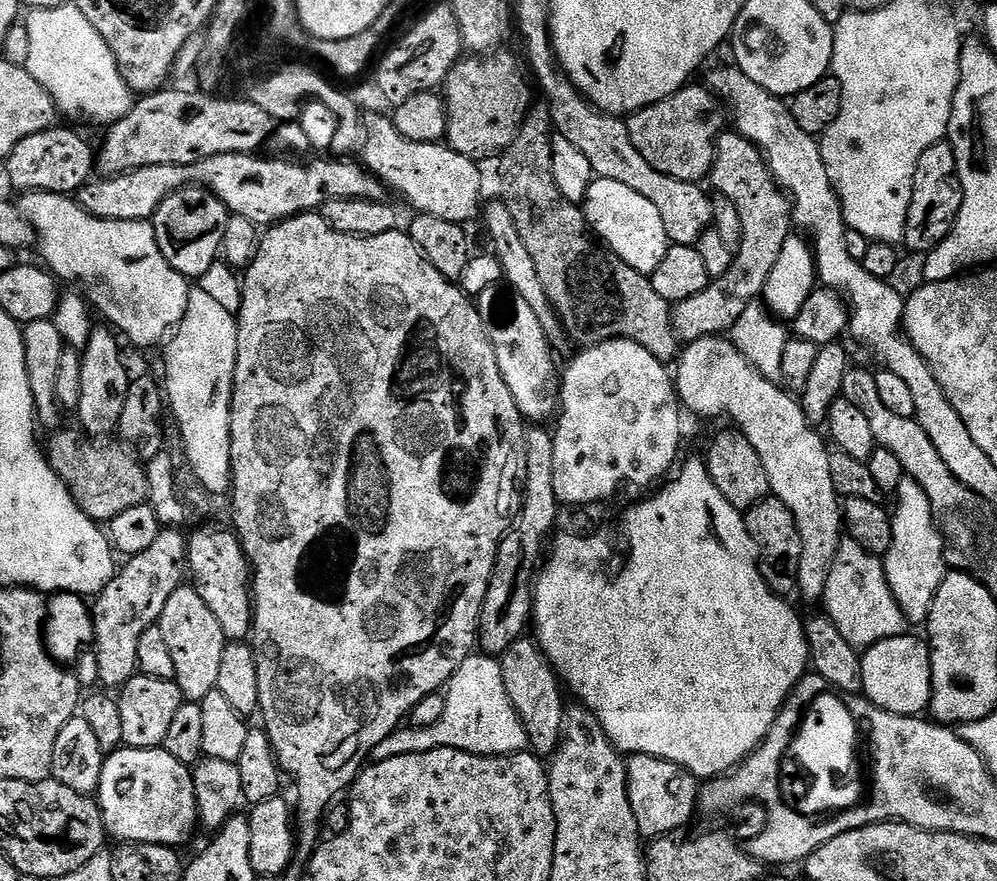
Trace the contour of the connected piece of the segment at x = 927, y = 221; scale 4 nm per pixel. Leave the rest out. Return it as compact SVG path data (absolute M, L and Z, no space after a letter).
M941 142L930 146L930 150L926 150L922 158L918 158L918 170L914 174L903 247L908 247L912 252L920 252L919 254L927 254L936 249L950 234L960 213L963 197L951 144Z

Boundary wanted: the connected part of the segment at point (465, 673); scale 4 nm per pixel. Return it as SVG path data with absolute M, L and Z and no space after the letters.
M483 654L468 656L448 681L444 701L446 710L442 710L442 718L438 718L434 726L401 727L382 738L378 746L374 746L371 759L386 762L386 758L398 758L439 748L473 752L479 756L510 756L528 748L528 735L510 702L510 694L506 694L506 682L502 682L502 666L497 657Z

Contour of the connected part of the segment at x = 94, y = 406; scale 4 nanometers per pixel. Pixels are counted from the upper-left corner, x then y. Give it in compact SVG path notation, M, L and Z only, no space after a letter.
M93 327L82 350L82 398L78 398L78 406L74 409L74 416L80 419L79 427L92 438L108 438L111 437L111 432L113 435L119 429L130 383L128 368L120 353L121 341L111 327L103 327Z

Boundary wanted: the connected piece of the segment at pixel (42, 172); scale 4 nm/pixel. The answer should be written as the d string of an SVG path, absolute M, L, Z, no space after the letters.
M53 126L38 134L30 134L30 138L22 138L18 146L9 154L6 161L8 180L17 188L17 193L53 192L59 196L79 193L80 187L87 184L94 176L94 148L91 148L72 128Z

